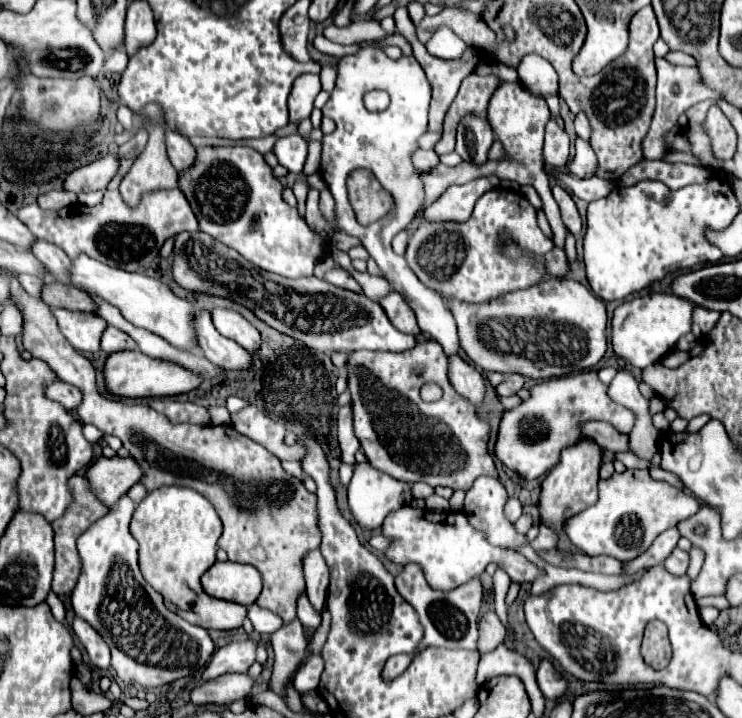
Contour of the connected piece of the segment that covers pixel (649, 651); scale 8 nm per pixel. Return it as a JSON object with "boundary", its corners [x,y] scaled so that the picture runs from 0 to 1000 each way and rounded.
{"boundary":[[[876,866],[868,880],[865,894],[865,914],[871,925],[879,930],[898,930],[906,914],[903,891],[900,891],[900,875],[892,866]]]}

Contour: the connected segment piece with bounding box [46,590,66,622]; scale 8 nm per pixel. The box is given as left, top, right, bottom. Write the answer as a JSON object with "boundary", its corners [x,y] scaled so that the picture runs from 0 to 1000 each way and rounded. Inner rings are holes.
{"boundary":[[[69,822],[62,833],[62,840],[67,844],[69,852],[75,864],[85,866],[89,859],[89,848],[84,834]]]}

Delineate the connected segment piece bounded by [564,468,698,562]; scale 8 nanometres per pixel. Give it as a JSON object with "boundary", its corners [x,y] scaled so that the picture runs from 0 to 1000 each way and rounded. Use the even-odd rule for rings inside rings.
{"boundary":[[[873,652],[825,660],[819,669],[809,669],[806,677],[809,696],[771,719],[760,735],[768,755],[795,774],[817,772],[838,783],[852,780],[871,769],[887,744],[903,733],[911,733],[941,710],[938,694],[898,671],[876,666]]]}

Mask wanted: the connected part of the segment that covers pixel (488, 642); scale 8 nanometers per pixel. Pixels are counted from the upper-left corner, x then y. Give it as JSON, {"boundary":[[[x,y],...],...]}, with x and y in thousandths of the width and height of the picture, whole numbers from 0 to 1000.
{"boundary":[[[655,852],[644,869],[647,886],[644,886],[644,908],[655,911],[668,905],[679,889],[682,889],[682,877],[677,872],[677,866],[671,864],[668,852]]]}

